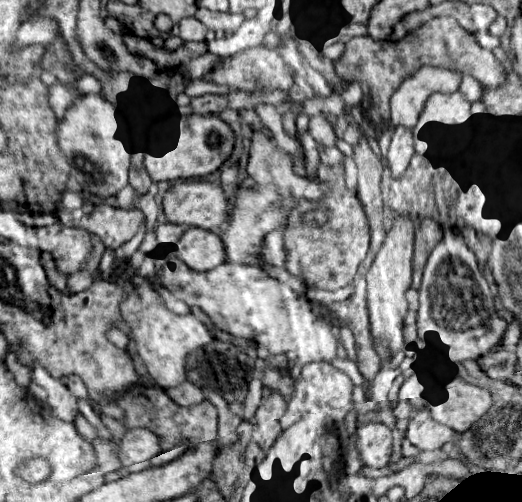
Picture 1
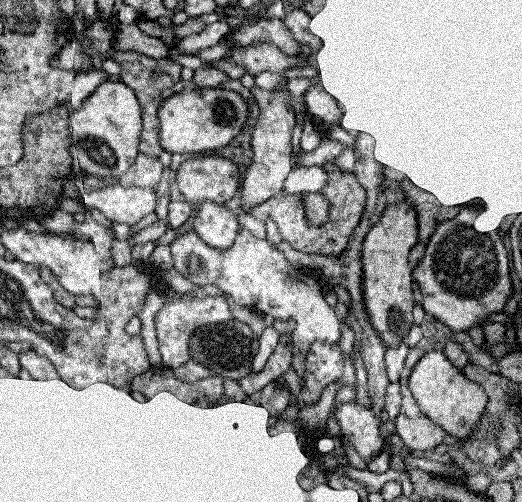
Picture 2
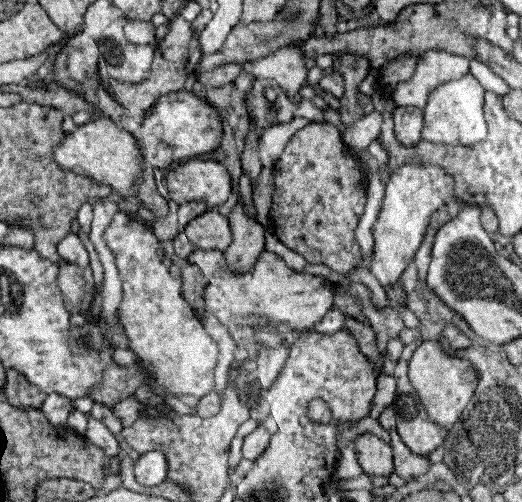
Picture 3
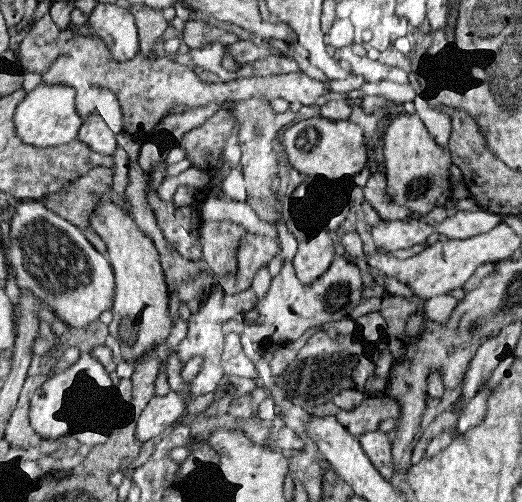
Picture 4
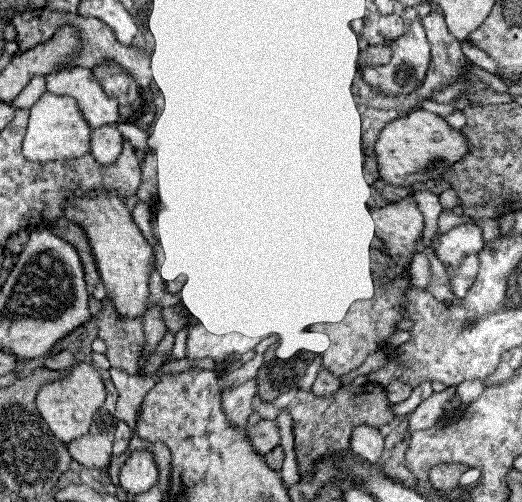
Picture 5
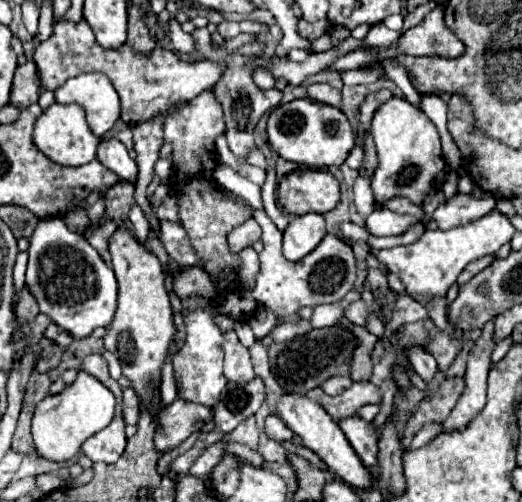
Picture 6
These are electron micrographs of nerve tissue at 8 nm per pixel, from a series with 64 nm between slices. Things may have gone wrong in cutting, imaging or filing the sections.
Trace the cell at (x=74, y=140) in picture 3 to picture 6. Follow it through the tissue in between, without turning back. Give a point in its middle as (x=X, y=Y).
(x=410, y=164)

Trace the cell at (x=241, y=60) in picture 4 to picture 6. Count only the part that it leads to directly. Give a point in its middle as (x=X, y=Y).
(x=226, y=30)

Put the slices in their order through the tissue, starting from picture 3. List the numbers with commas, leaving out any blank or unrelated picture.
3, 5, 1, 2, 4, 6

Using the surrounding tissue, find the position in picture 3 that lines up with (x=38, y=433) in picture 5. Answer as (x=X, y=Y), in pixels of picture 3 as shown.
(x=474, y=423)

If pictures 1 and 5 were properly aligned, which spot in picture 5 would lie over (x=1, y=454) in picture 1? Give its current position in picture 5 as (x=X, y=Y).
(x=483, y=461)

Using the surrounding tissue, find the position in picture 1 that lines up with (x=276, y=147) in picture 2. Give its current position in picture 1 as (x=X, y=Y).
(x=279, y=179)

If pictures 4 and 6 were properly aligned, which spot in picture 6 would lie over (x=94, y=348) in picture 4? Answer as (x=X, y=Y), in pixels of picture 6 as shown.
(x=91, y=362)

